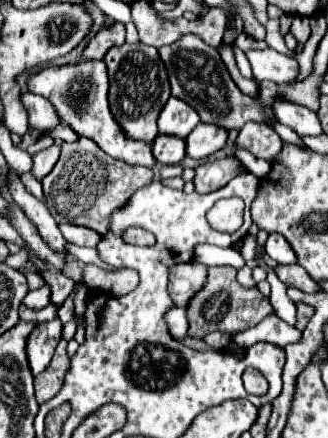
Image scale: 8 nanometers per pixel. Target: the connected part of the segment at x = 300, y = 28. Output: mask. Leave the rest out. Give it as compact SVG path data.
M294 17L292 27L290 27L290 33L298 39L296 52L302 52L304 48L304 41L310 37L310 23L308 23L308 19L306 19L306 17Z

